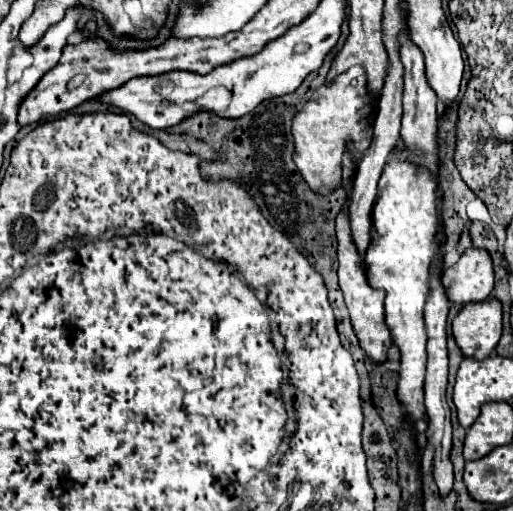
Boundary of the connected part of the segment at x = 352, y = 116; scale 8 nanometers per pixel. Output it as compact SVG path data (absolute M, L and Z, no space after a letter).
M352 66L348 72L334 78L330 86L322 86L306 102L304 110L294 116L292 134L294 134L294 162L302 172L304 180L318 194L326 194L340 186L342 182L342 152L348 146L354 146L358 158L364 156L370 140L372 126L376 118L378 104L366 90L366 74L360 66Z

